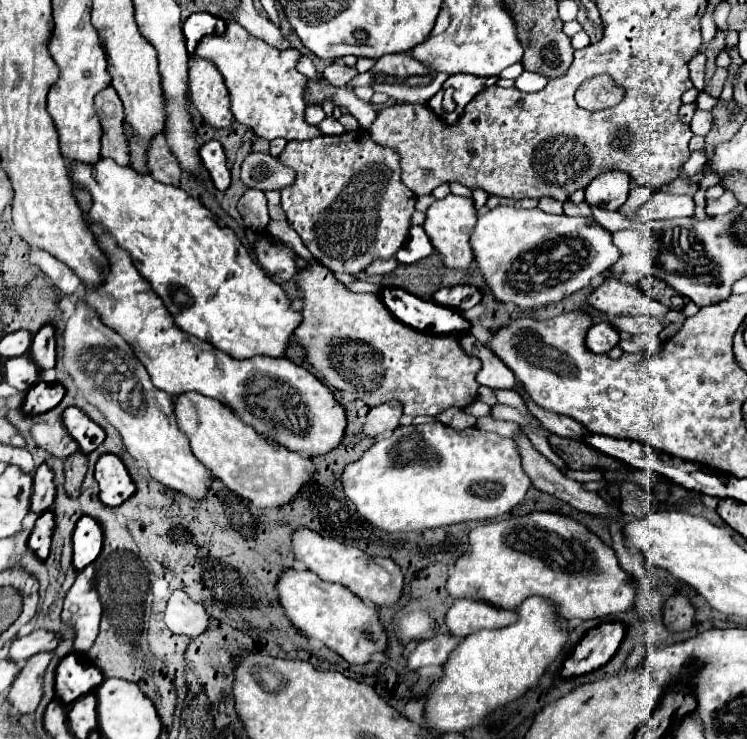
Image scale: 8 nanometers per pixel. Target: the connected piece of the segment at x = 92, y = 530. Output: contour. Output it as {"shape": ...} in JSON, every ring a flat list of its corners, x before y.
{"shape":[[86,519,86,523,78,523,74,529,74,567,82,571,90,565,102,551,102,527,96,519]]}

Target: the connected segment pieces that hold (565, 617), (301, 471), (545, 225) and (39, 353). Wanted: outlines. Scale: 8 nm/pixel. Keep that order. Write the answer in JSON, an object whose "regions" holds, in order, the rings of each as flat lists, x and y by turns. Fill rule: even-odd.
{"regions":[[[530,513,472,529,470,547,456,561,446,589,454,599,476,599,500,609,518,609,524,599,538,595,554,605,562,621,588,621,630,611,636,605,638,583,620,567,614,549,602,543,600,537,594,535,586,525,558,513]],[[184,393,174,399,174,411,180,429,190,439,194,457,202,461,228,489,260,509,288,505,316,473,312,459,292,453,276,441,264,439,216,399,200,393]],[[494,207,478,217,476,227,470,235,470,247,474,261,488,283,492,295,502,303,514,303,522,309,534,309,548,303,562,301,564,297,588,287,590,279,608,271,620,257,618,247,612,243,612,233,584,217,550,215,542,209,516,209,516,207]],[[48,323,34,335,30,357,36,361,36,365,42,371,54,367,56,363,56,325]]]}

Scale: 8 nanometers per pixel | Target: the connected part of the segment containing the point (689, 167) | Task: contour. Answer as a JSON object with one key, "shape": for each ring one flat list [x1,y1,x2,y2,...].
{"shape":[[702,151,692,153,692,157,690,157,688,163,684,165,684,175,686,175,686,177,688,177,688,175,696,175,696,171,698,171,700,167,704,167,704,163,706,163,706,155,704,155]]}

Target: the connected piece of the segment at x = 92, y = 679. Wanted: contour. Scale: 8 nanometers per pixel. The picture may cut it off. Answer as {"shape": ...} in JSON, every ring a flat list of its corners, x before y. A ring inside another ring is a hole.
{"shape":[[76,651,64,657,56,669,56,695,62,703,70,705,82,695,96,691,102,681,104,675,88,663,88,655]]}

